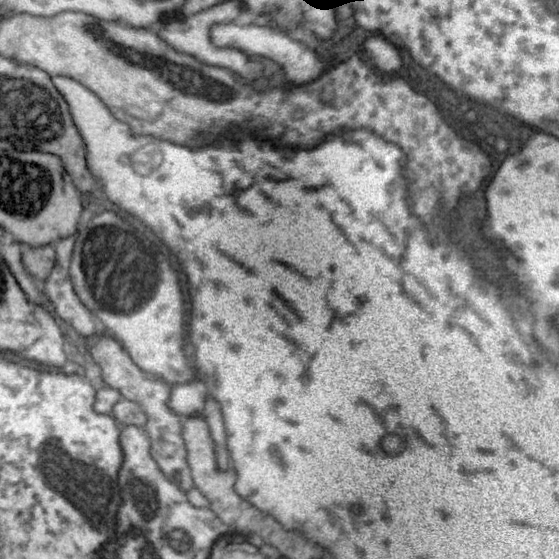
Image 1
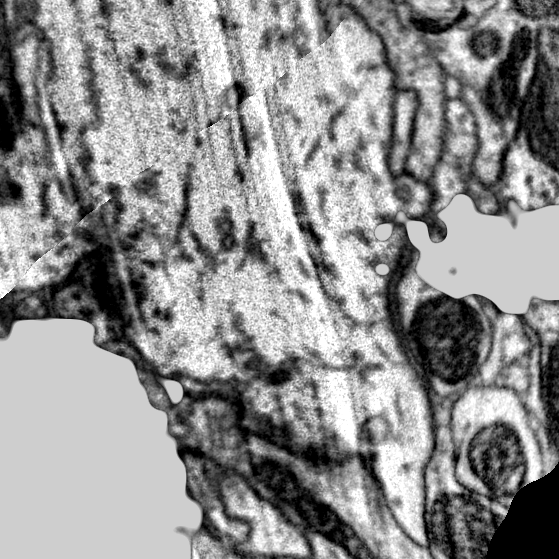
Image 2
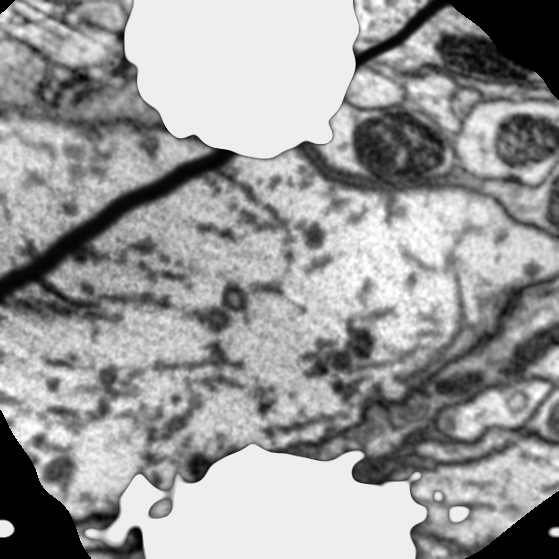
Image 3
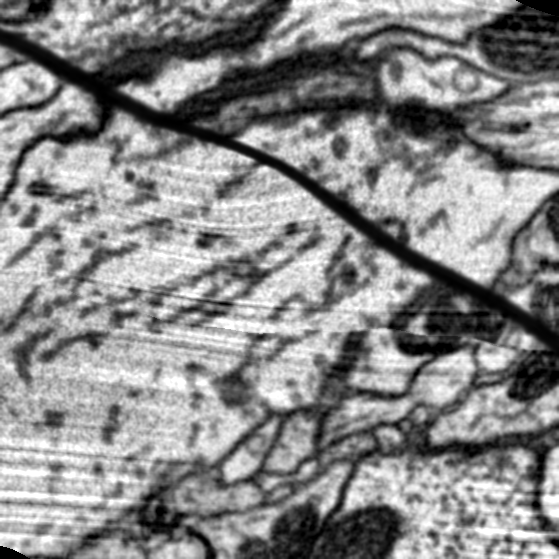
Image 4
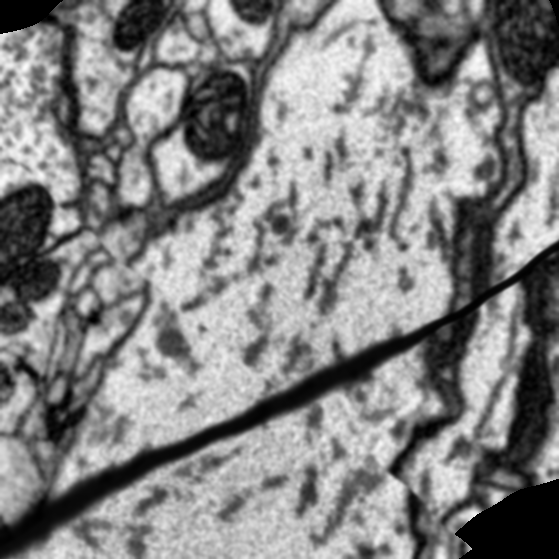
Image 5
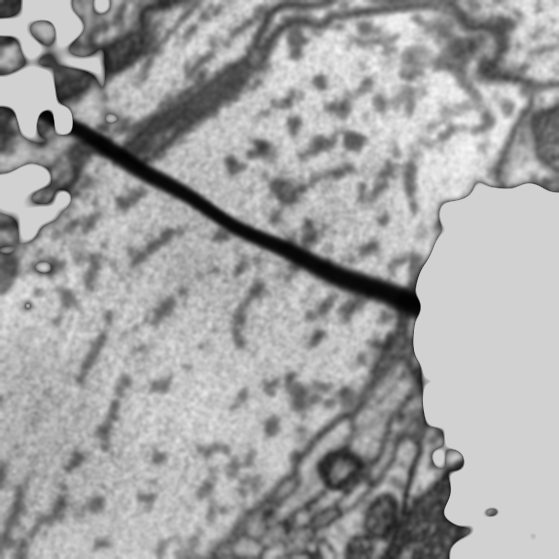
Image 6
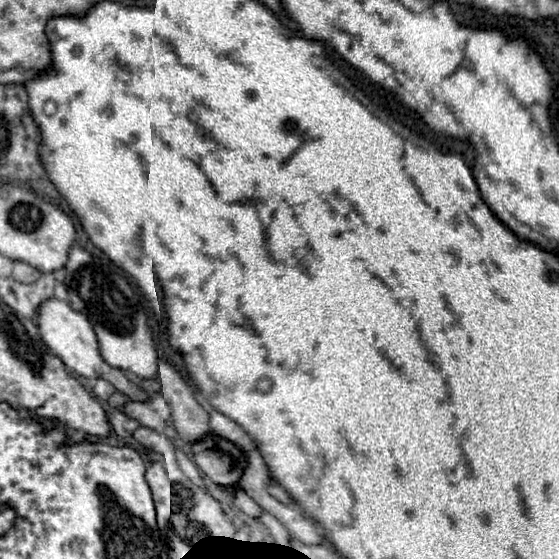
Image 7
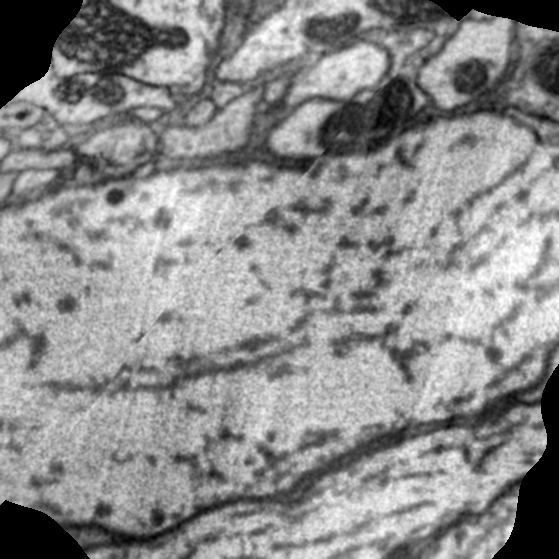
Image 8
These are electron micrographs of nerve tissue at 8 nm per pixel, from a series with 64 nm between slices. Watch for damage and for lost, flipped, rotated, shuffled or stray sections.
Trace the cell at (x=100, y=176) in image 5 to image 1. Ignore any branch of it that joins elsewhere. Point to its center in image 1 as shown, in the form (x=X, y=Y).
(x=106, y=397)

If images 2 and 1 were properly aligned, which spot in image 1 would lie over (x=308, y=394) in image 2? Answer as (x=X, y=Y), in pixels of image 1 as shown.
(x=223, y=164)

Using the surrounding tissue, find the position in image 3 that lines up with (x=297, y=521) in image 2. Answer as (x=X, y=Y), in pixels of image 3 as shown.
(x=512, y=381)

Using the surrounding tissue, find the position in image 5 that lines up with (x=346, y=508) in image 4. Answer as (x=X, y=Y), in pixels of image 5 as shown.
(x=55, y=229)

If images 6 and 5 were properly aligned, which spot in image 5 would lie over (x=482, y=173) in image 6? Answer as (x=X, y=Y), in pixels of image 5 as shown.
(x=310, y=34)

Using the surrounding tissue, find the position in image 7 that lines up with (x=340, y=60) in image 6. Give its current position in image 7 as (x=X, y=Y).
(x=191, y=26)

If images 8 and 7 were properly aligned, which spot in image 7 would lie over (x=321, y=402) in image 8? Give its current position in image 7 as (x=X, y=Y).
(x=376, y=177)

